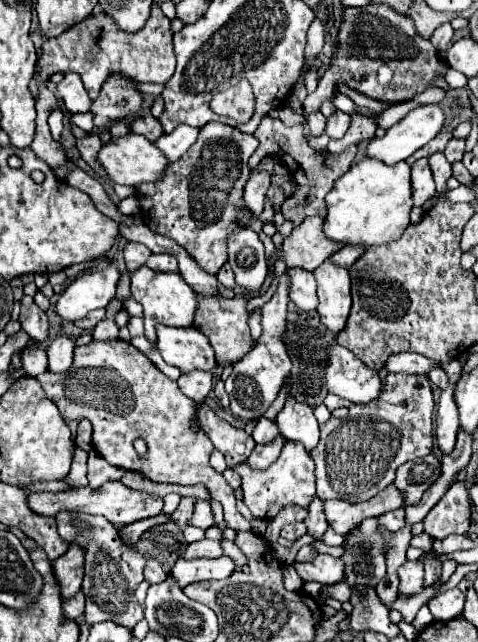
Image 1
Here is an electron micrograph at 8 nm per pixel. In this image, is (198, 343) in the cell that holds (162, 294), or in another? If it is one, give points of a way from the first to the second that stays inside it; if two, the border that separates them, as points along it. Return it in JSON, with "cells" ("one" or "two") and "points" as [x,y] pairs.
{"cells":"two","points":[[156,346],[157,336],[155,333],[155,327],[157,325],[188,328],[193,327]]}

